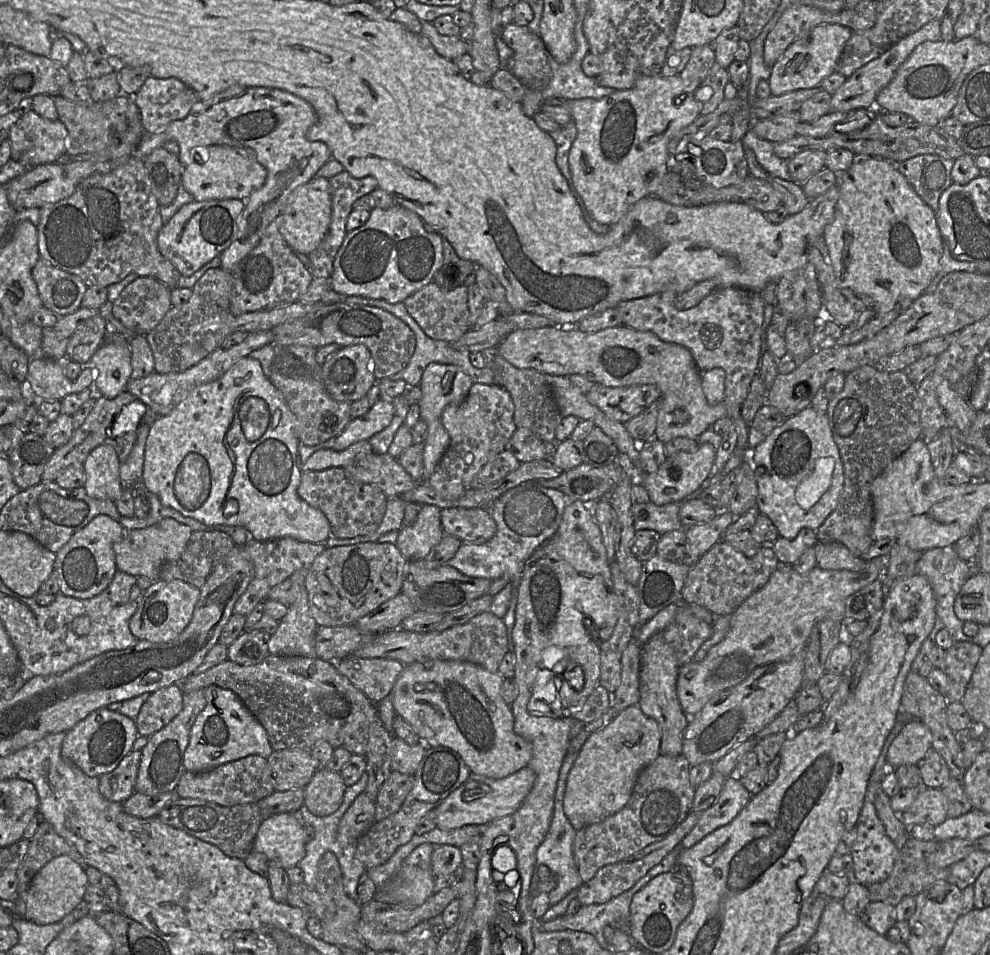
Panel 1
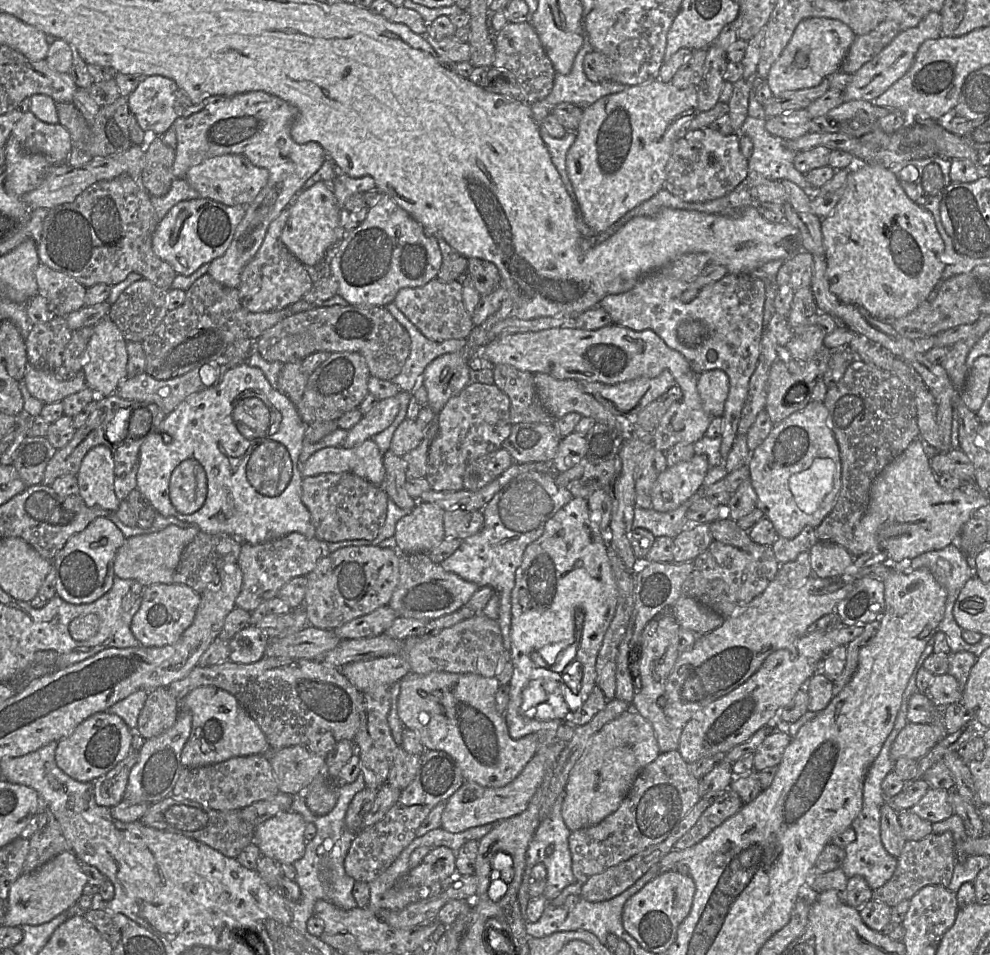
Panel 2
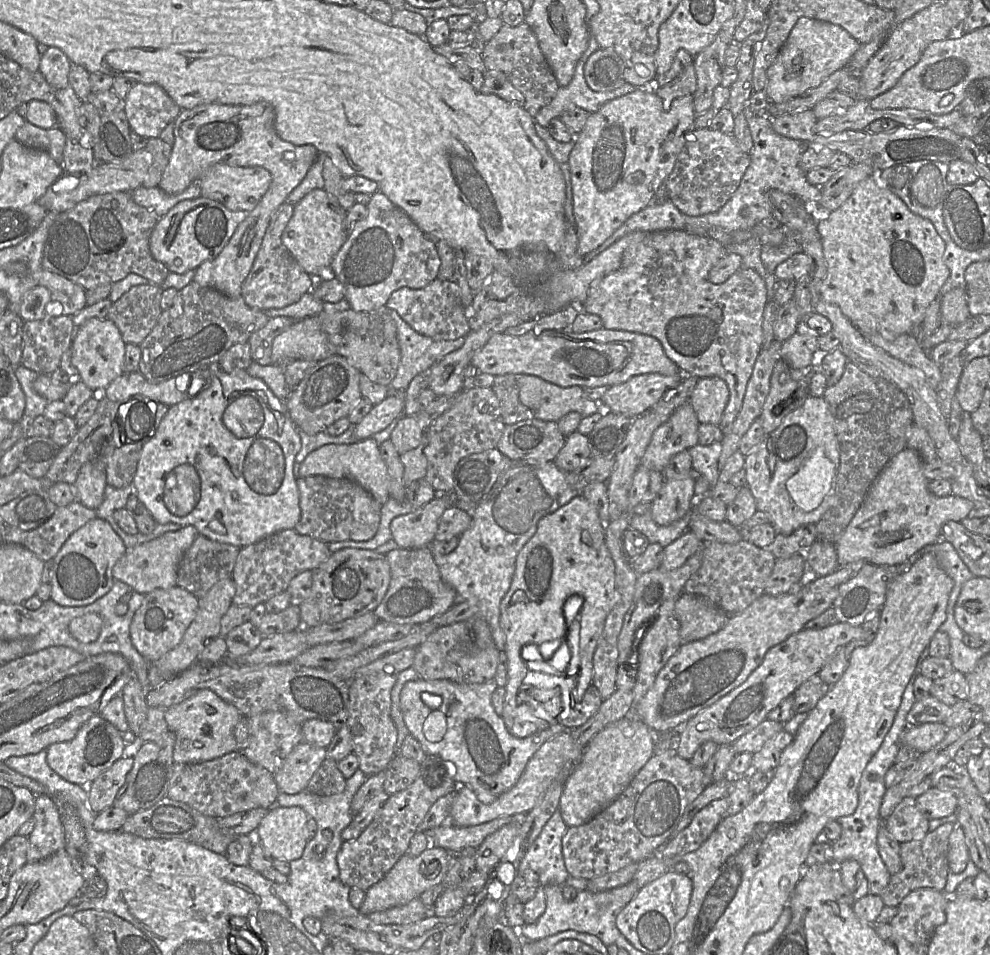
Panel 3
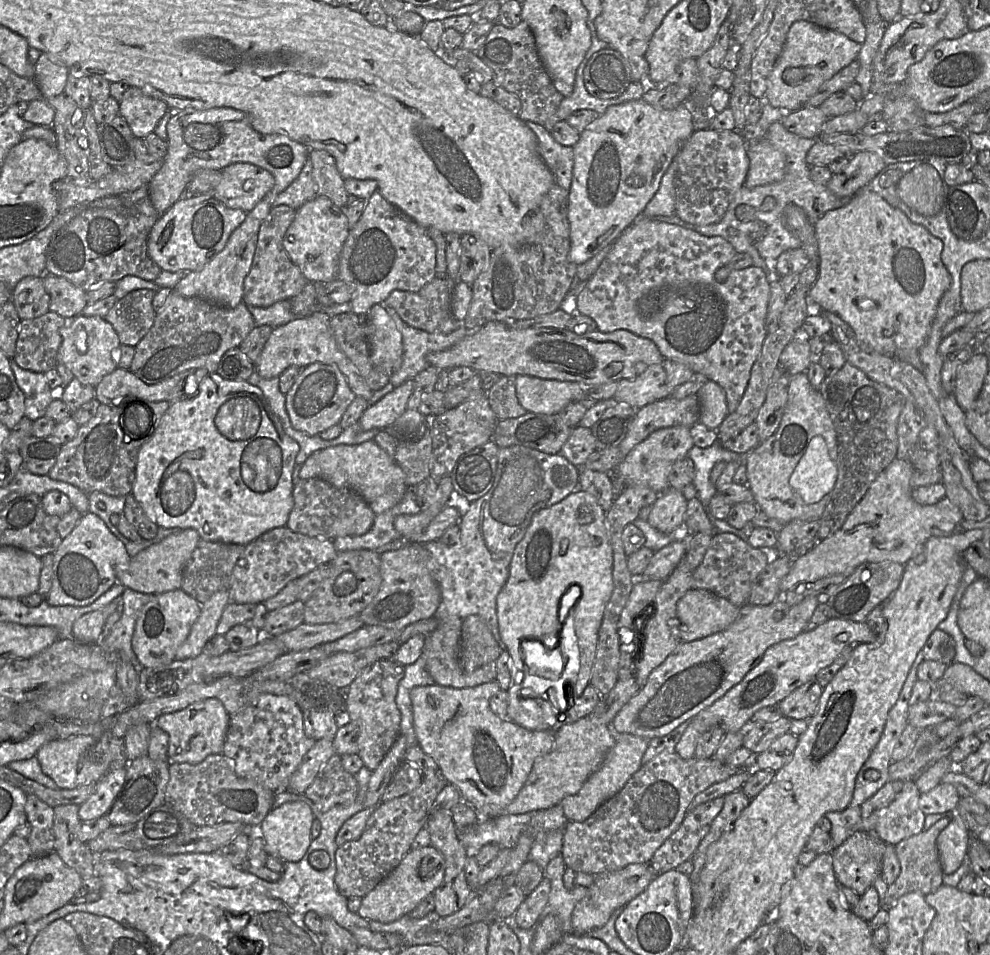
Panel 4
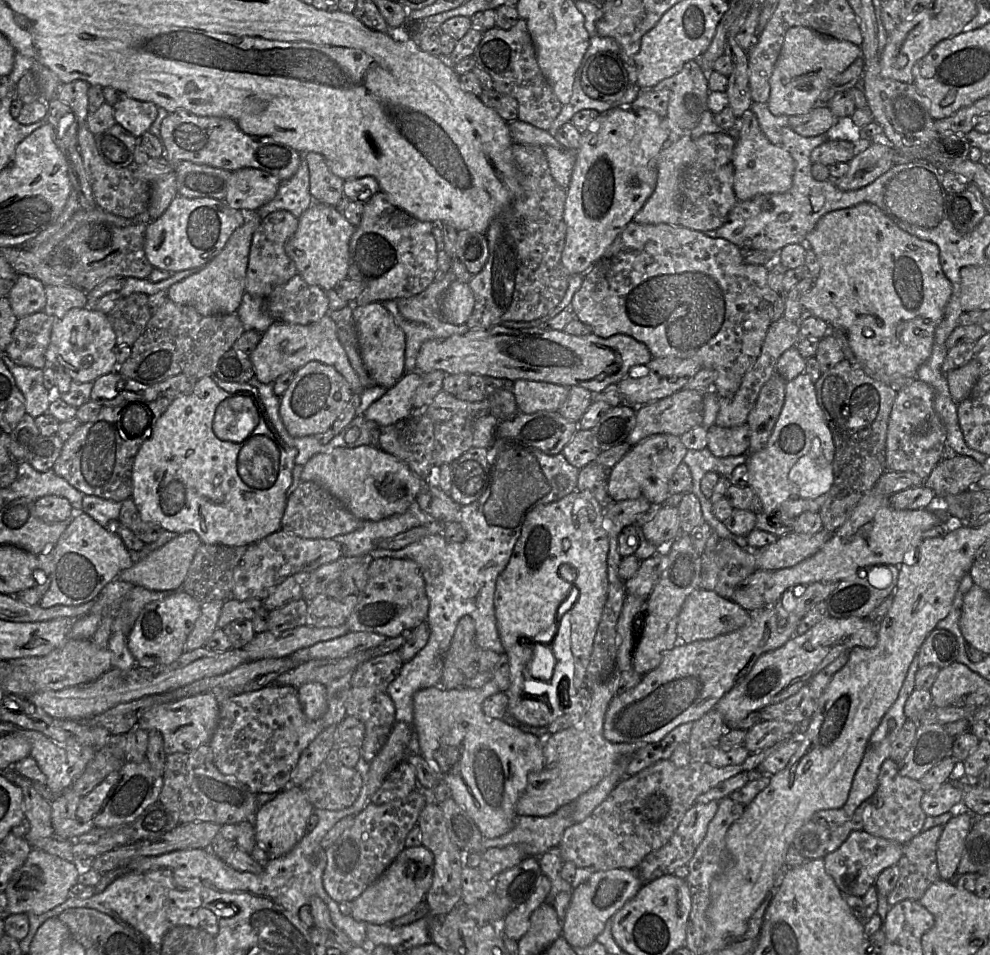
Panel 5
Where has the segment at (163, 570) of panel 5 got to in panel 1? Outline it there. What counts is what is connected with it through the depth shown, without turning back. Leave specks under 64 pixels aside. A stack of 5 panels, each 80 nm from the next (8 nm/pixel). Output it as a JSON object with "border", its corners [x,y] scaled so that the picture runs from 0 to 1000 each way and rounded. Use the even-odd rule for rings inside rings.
{"border":[[[166,542],[148,553],[126,556],[125,562],[114,571],[118,597],[136,604],[143,603],[159,608],[165,591],[183,582],[194,557],[191,551],[175,542]]]}

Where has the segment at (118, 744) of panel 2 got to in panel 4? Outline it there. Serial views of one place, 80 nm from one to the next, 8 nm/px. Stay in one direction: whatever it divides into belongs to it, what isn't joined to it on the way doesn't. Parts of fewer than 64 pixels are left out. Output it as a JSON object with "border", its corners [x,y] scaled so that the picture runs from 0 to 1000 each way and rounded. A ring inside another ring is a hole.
{"border":[[[105,766],[101,771],[80,770],[69,774],[53,774],[36,787],[36,794],[45,812],[51,814],[60,826],[74,826],[91,819],[99,819],[109,807],[111,798],[110,775],[113,770]]]}

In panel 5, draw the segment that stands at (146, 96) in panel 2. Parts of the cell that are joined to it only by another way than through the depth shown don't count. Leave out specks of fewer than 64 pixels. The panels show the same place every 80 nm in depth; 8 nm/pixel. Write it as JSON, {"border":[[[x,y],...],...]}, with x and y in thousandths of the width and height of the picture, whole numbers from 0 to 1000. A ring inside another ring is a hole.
{"border":[[[122,97],[119,106],[113,111],[117,129],[137,145],[151,137],[160,119],[160,112],[156,108],[137,105],[126,97]]]}

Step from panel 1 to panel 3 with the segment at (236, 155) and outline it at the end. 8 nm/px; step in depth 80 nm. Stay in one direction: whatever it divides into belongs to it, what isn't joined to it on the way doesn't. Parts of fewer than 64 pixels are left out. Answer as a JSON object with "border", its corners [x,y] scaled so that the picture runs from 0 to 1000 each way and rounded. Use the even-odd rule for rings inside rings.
{"border":[[[226,171],[211,174],[202,184],[199,192],[203,204],[225,214],[232,221],[255,221],[267,205],[274,193],[273,180],[263,174],[242,175]]]}

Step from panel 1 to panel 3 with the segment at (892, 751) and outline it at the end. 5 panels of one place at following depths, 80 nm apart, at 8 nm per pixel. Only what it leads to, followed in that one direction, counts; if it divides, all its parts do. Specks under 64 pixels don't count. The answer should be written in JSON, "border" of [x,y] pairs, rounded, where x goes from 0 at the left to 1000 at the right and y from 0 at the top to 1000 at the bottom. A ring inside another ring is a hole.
{"border":[[[952,756],[917,760],[909,773],[909,780],[916,780],[927,790],[932,790],[947,779],[957,765],[958,762]]]}

